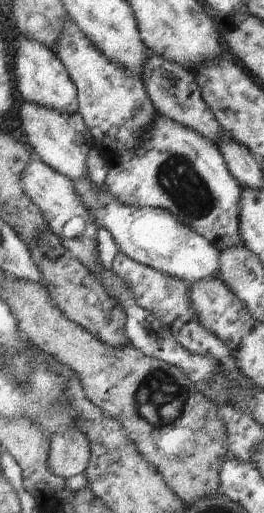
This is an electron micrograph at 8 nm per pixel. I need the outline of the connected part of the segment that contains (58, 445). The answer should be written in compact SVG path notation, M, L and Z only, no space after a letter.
M80 430L53 433L49 443L47 464L57 476L68 479L83 473L89 464L91 449Z

